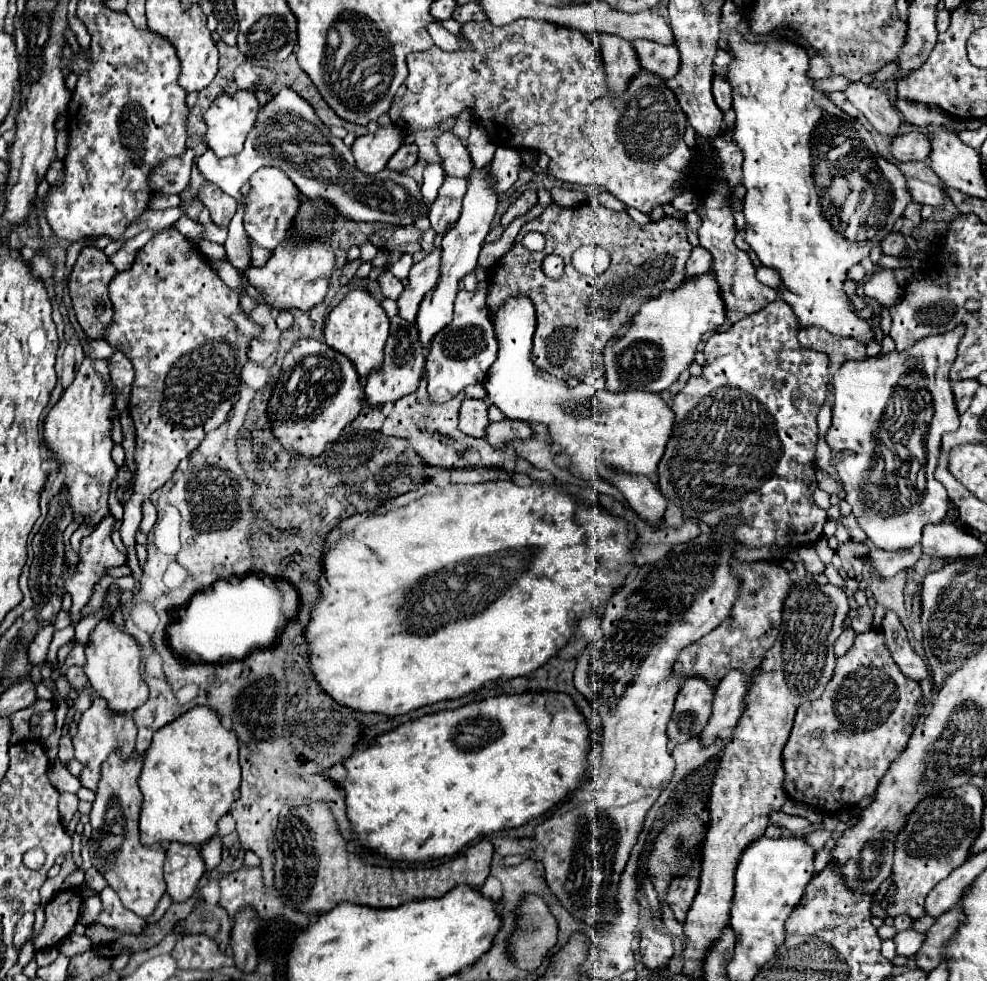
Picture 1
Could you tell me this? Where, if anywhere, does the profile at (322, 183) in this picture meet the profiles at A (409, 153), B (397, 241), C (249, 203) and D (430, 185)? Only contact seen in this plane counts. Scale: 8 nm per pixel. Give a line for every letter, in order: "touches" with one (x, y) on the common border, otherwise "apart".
A: touches (393, 170)
B: touches (402, 226)
C: touches (283, 173)
D: touches (423, 195)

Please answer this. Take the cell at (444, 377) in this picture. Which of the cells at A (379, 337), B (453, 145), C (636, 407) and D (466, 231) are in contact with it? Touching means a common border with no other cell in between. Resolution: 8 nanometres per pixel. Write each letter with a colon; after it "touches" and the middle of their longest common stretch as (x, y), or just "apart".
A: apart
B: apart
C: touches (495, 341)
D: touches (438, 333)

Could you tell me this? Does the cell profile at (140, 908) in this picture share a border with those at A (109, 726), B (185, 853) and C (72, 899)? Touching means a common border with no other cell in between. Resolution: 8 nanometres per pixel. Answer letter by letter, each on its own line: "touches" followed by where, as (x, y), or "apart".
A: touches (105, 761)
B: touches (163, 869)
C: apart

